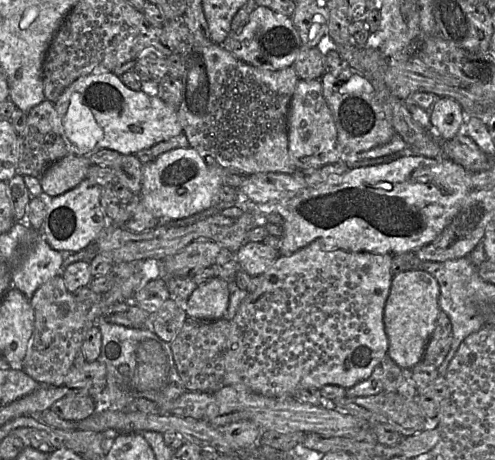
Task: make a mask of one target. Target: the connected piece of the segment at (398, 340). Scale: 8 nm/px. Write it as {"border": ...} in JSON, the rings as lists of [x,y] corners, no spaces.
{"border":[[[422,269],[393,276],[384,308],[384,324],[389,339],[387,354],[401,369],[412,369],[423,359],[425,348],[441,312],[439,294],[437,280]]]}

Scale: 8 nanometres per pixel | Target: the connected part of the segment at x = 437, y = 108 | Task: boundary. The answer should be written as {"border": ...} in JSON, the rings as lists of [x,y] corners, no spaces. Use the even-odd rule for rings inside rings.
{"border":[[[439,97],[429,110],[430,131],[434,131],[440,140],[454,138],[465,120],[465,112],[461,105],[452,98]]]}

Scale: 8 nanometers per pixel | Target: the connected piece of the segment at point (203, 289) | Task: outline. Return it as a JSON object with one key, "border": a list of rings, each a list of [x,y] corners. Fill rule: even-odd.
{"border":[[[214,277],[197,286],[183,304],[188,317],[200,321],[213,321],[224,318],[229,299],[228,282]]]}

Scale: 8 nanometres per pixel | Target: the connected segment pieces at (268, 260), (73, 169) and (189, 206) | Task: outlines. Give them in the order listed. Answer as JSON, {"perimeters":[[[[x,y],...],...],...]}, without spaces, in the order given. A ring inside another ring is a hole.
{"perimeters":[[[[245,242],[235,253],[240,269],[251,277],[260,276],[275,262],[279,254],[264,242]]],[[[71,154],[51,164],[39,177],[44,194],[55,197],[73,189],[86,178],[90,166],[85,156]]],[[[175,148],[143,165],[139,200],[159,221],[174,221],[217,206],[224,168],[212,158],[202,157],[194,148]]]]}

